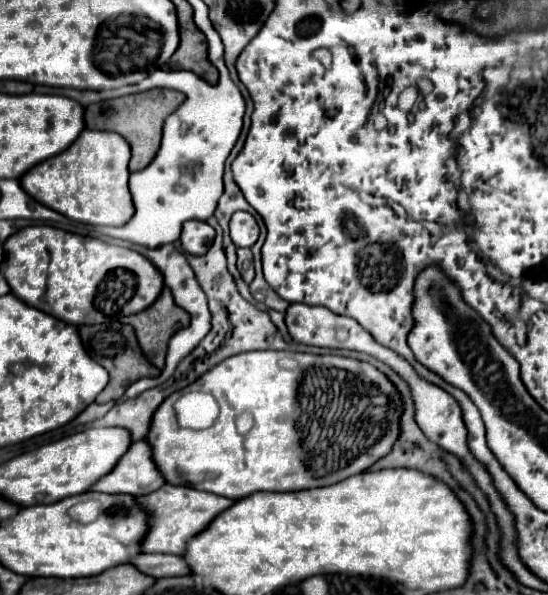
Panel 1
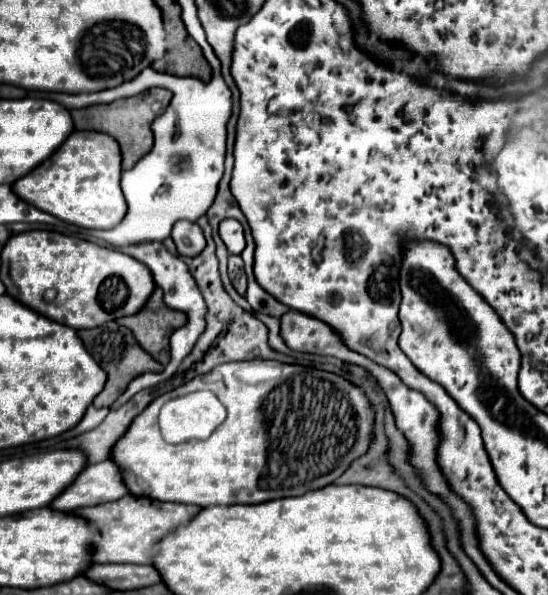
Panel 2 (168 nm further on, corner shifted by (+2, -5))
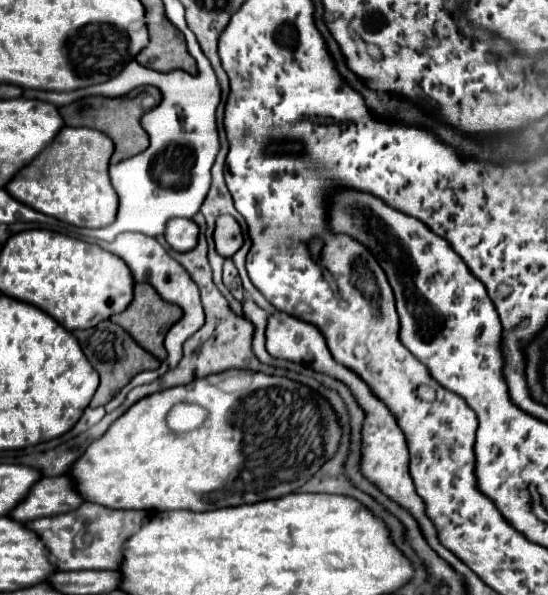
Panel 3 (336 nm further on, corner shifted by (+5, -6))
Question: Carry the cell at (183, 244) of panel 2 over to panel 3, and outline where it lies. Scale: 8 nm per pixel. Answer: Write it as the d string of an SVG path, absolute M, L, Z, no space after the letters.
M174 218L166 224L164 238L178 252L194 250L194 246L198 244L198 226L186 218Z

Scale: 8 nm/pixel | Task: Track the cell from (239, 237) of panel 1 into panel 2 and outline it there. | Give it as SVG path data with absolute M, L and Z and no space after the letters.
M223 219L219 223L219 237L223 239L223 243L231 255L241 255L241 251L245 249L243 227L237 219Z

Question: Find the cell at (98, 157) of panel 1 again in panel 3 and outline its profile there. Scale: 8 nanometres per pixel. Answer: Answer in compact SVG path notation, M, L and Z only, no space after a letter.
M64 126L38 158L6 184L6 190L10 190L10 196L18 198L18 202L62 222L80 228L110 226L116 220L118 210L118 194L112 188L108 174L112 152L114 144L106 134L92 128Z

